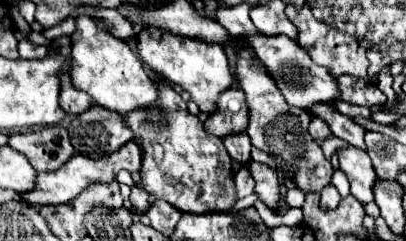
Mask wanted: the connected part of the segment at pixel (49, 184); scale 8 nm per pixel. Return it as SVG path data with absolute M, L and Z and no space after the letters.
M133 139L127 145L123 145L117 153L111 153L107 157L99 157L99 159L91 159L85 155L75 155L71 157L63 169L51 171L51 173L39 173L39 183L37 183L37 193L27 193L21 195L21 199L29 201L29 203L39 203L39 205L57 205L57 203L69 203L69 199L75 199L81 191L85 191L87 187L95 185L95 183L111 183L117 173L121 169L127 169L131 173L139 173L141 171L141 159L143 151L141 145Z

